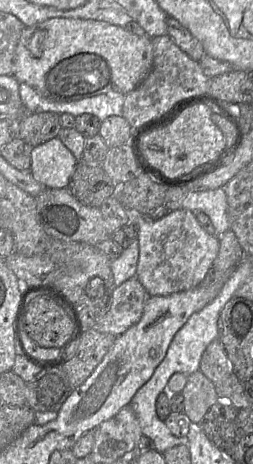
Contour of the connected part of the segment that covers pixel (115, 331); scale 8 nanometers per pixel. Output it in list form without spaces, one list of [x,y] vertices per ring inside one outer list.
[[[136,276],[114,287],[109,305],[98,314],[96,328],[115,337],[122,335],[142,317],[149,294]]]

